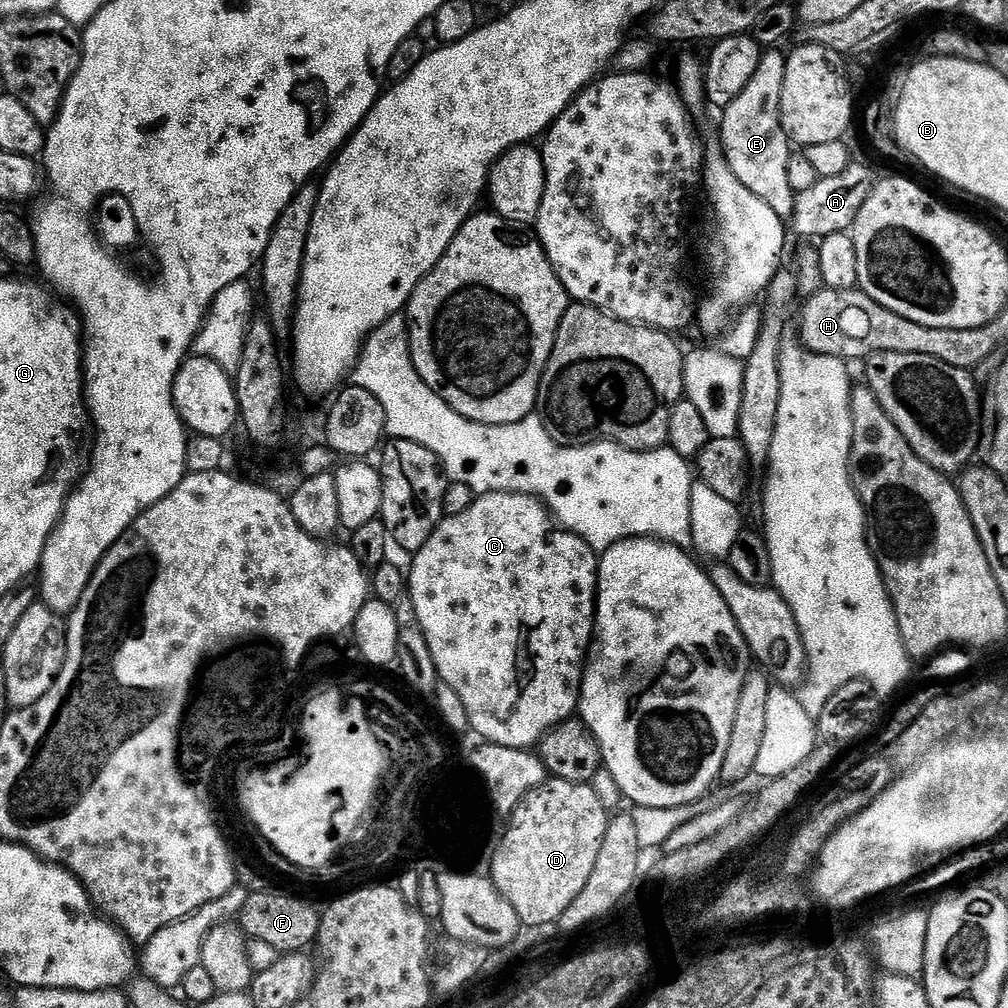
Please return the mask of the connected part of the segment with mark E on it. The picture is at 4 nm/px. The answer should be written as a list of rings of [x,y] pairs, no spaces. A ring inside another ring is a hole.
[[[768,50],[761,55],[758,70],[754,70],[754,78],[746,85],[746,90],[734,98],[722,109],[724,116],[720,120],[720,144],[724,160],[730,166],[734,178],[750,190],[750,194],[758,194],[774,214],[781,218],[791,217],[794,210],[796,194],[790,190],[790,181],[786,175],[786,162],[790,162],[790,154],[794,150],[780,117],[782,102],[782,78],[784,77],[785,53],[780,50]]]

